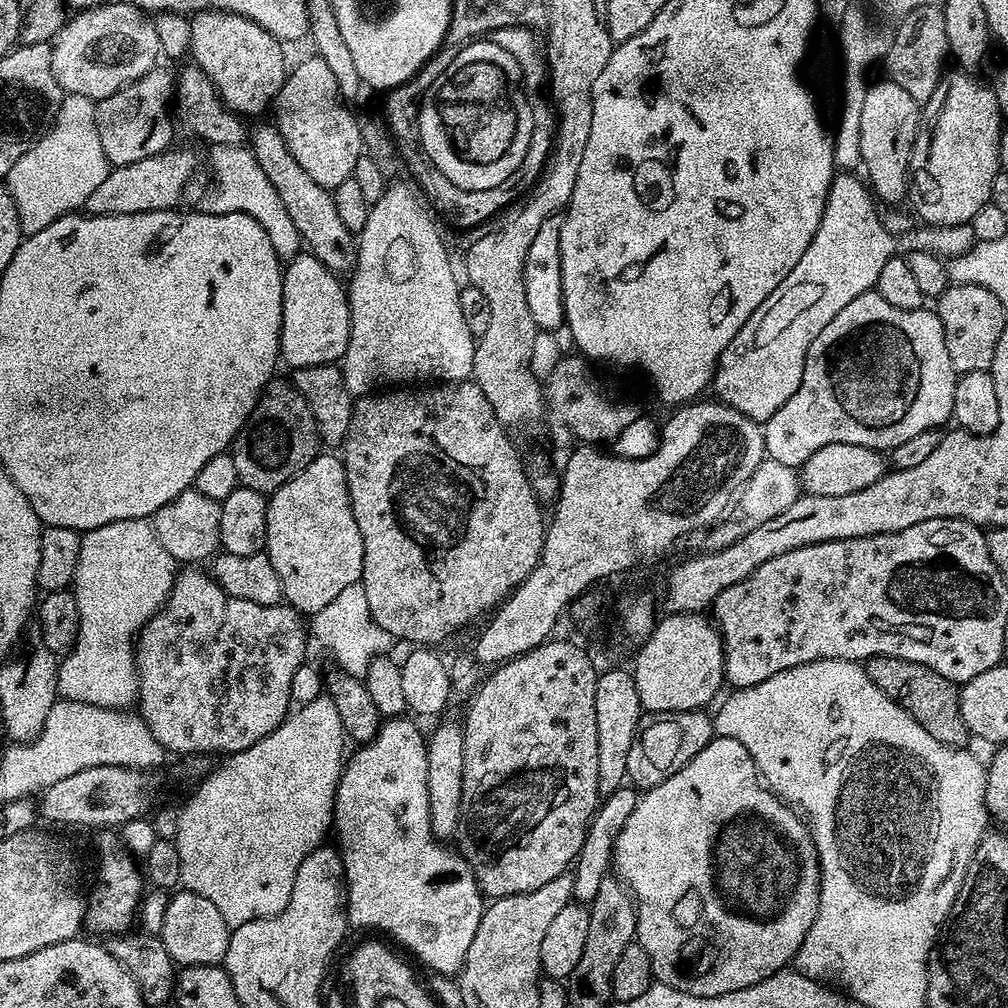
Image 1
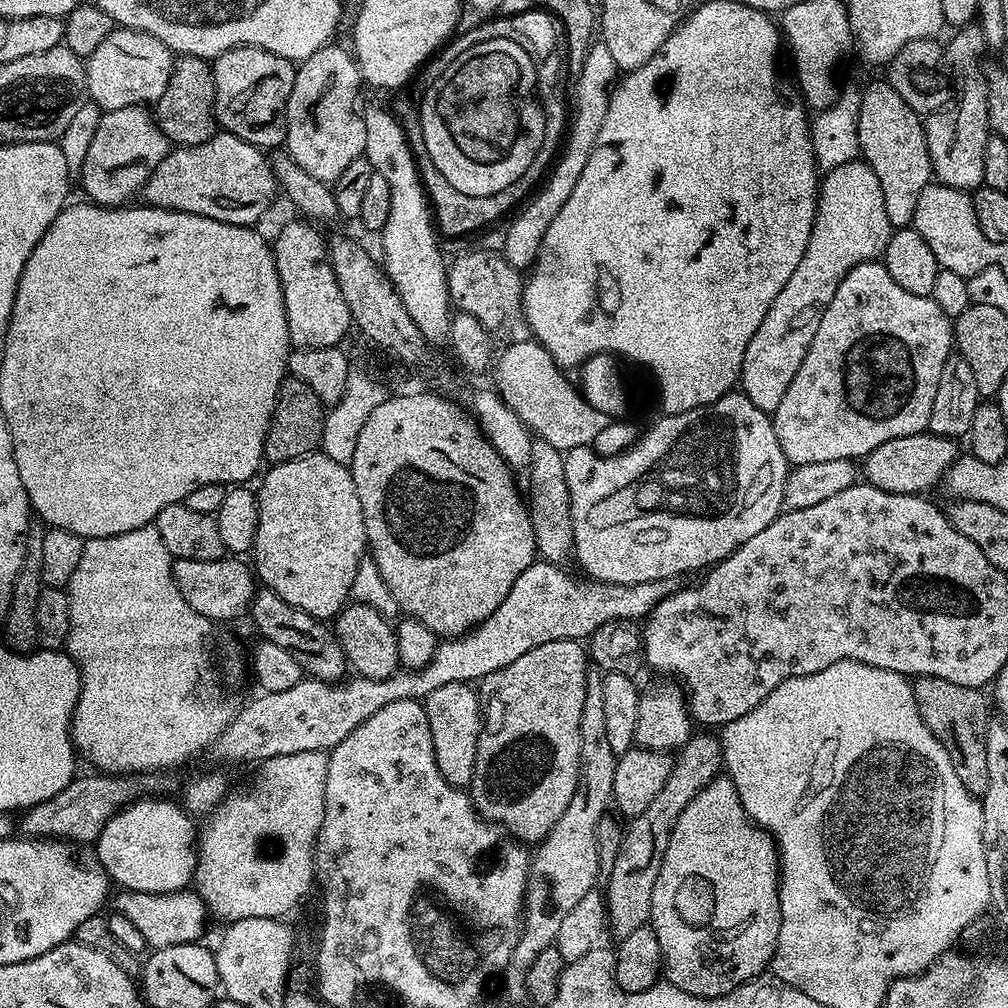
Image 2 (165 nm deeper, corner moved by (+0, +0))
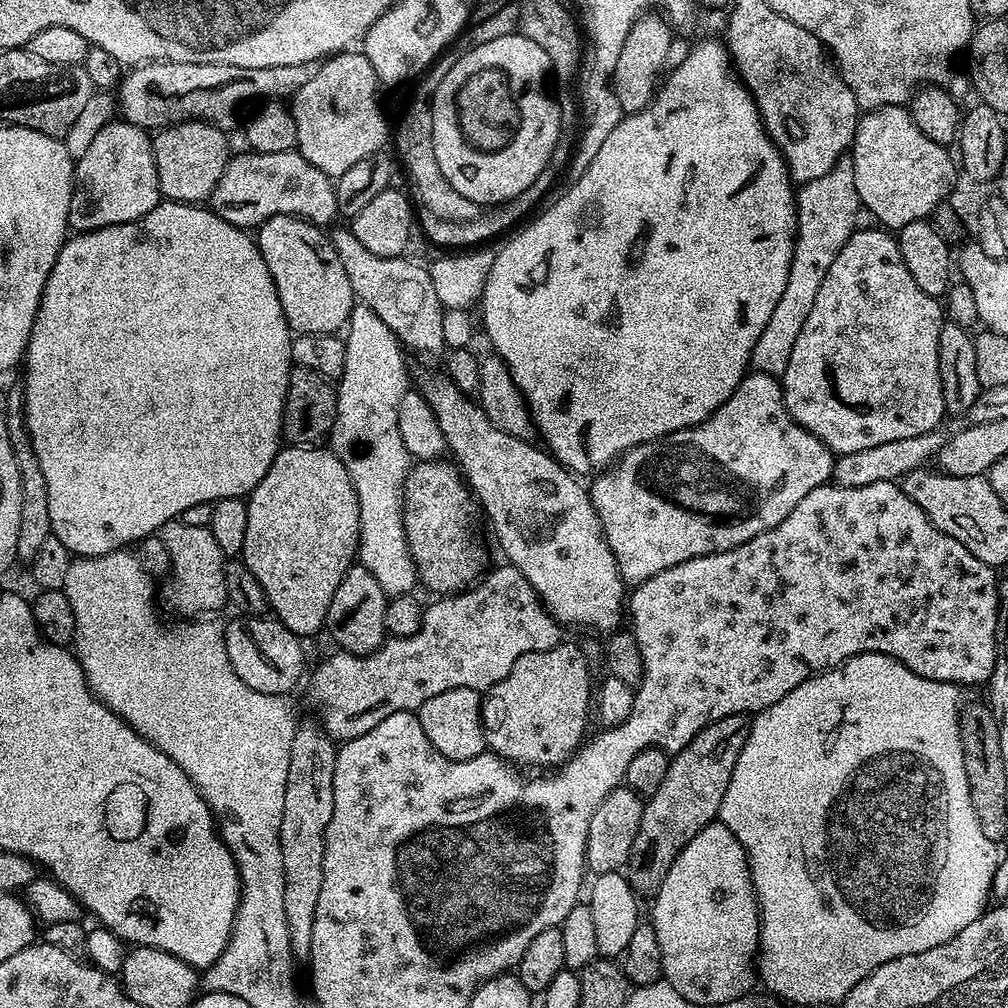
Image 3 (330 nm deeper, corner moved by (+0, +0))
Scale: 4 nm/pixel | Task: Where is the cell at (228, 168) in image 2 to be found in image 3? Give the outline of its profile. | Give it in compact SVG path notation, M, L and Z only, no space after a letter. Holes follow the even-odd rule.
M244 150L241 156L233 155L212 187L210 207L226 222L245 230L255 229L275 216L299 216L317 226L331 225L338 216L333 177L322 174L296 150L282 154Z

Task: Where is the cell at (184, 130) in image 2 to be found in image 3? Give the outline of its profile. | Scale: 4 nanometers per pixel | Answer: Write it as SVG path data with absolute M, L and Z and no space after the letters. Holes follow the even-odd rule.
M183 120L180 124L159 129L152 136L152 153L161 197L186 204L205 201L228 165L228 135L225 129L204 120Z

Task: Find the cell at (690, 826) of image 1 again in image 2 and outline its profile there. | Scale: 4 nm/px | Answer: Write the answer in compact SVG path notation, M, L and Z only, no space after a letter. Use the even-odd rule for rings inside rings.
M721 774L707 784L699 794L678 814L672 833L668 836L666 854L662 858L662 870L658 874L658 882L654 882L654 898L652 899L652 919L650 926L658 938L658 946L662 950L663 975L667 983L678 986L678 990L686 990L686 994L695 996L725 996L743 984L749 983L761 975L760 972L769 967L772 955L778 942L780 929L780 853L776 850L776 842L765 829L759 828L744 813L742 802L738 798L738 790L727 775Z

